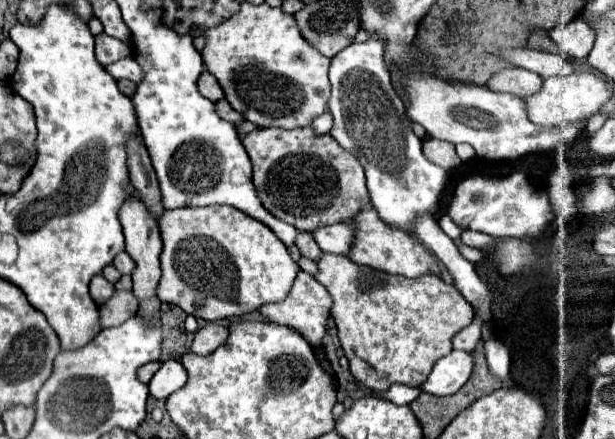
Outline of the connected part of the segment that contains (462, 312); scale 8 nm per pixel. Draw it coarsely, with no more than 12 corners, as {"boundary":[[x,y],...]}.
{"boundary":[[323,253],[351,375],[419,387],[473,307],[407,279]]}

